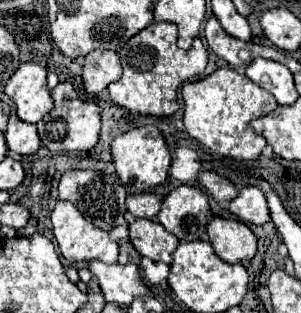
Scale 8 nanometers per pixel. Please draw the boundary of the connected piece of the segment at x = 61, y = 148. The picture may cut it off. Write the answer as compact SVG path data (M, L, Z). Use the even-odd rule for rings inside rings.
M60 82L52 92L54 108L38 122L38 136L42 144L50 152L58 154L70 154L70 152L90 152L100 134L100 108L94 102L84 102L76 94L74 86L70 82Z

